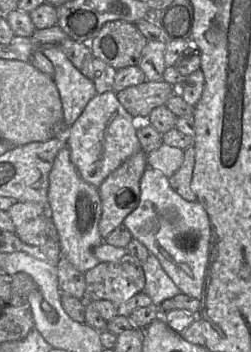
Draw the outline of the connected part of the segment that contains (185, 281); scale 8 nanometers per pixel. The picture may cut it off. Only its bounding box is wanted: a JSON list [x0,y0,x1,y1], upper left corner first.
[123,167,212,299]

